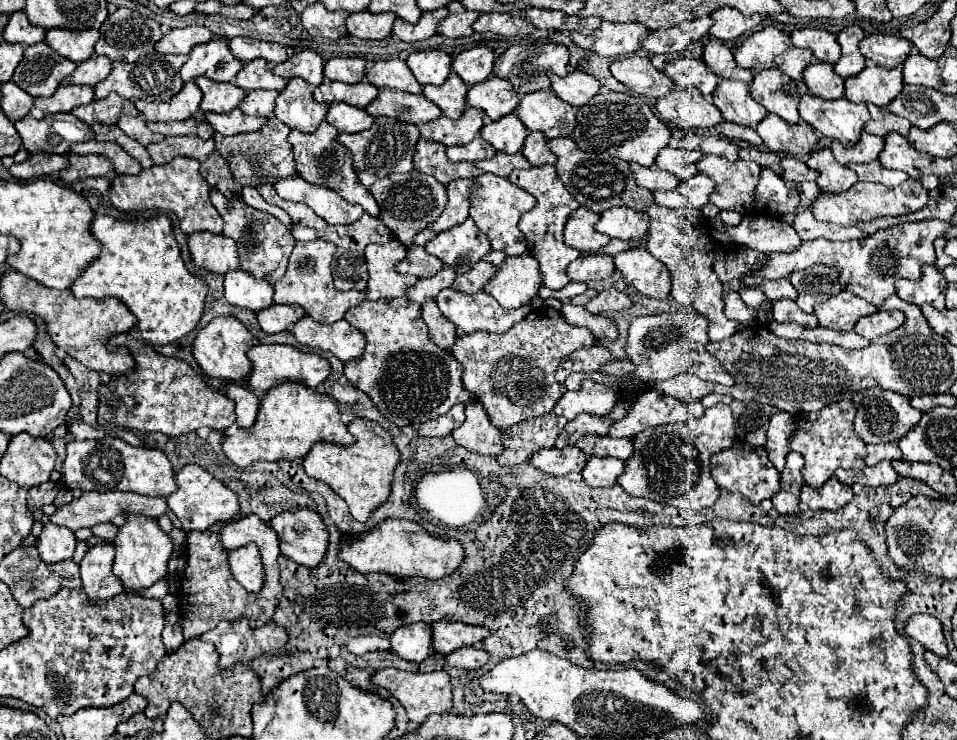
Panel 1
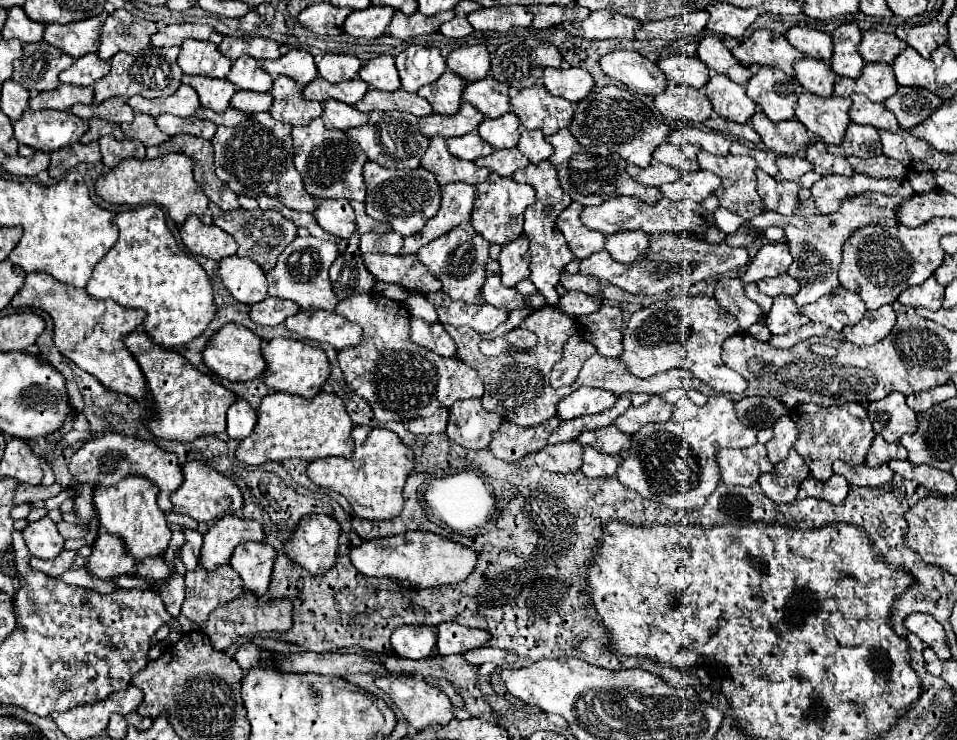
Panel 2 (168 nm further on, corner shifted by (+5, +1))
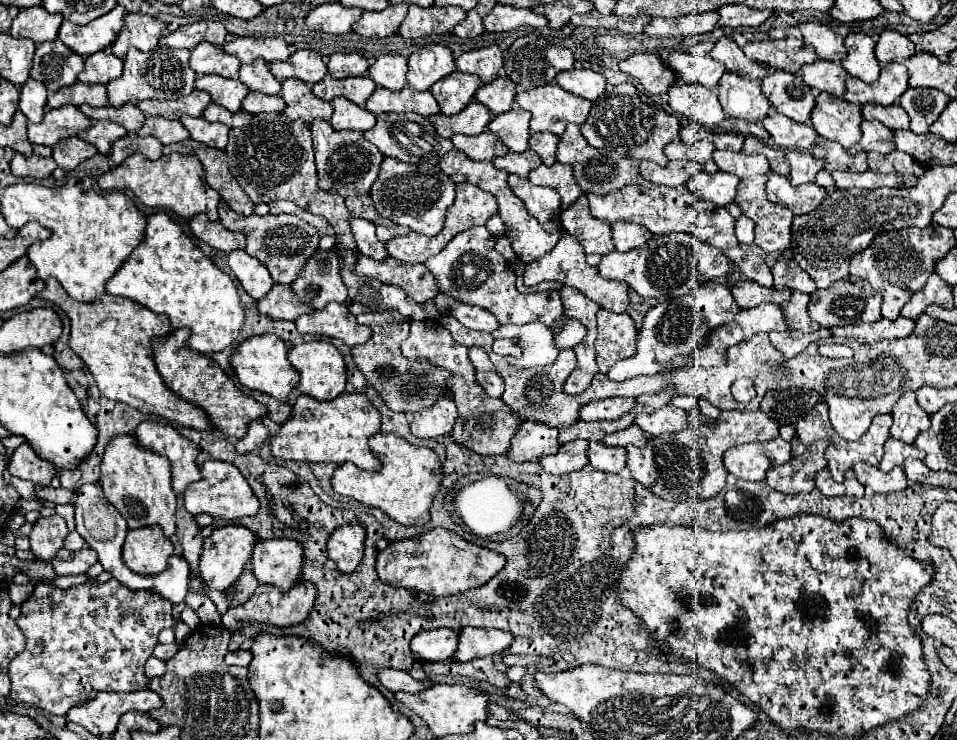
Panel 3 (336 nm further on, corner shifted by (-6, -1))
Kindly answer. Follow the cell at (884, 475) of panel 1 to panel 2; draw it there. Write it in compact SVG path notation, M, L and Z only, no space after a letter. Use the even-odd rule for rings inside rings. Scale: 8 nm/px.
M835 461L833 471L837 475L843 475L849 481L849 485L859 485L859 487L879 487L891 481L893 477L889 465L869 467L869 465L849 465L845 461Z

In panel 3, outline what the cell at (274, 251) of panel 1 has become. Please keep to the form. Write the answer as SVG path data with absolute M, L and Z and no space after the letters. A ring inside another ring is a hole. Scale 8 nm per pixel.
M220 201L218 205L218 213L220 213L220 223L230 229L230 231L240 231L246 237L246 253L256 257L272 275L272 279L276 283L284 283L290 285L294 281L294 277L298 277L298 273L302 271L302 265L306 265L306 261L318 251L318 241L320 235L318 231L302 221L300 217L294 215L248 215L242 217L240 213L234 213L226 201Z

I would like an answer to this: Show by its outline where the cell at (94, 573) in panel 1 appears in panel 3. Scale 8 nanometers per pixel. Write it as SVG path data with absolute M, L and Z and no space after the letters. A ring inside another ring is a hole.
M152 525L150 529L134 529L126 535L122 559L134 573L158 575L166 569L172 555L174 545L158 525Z

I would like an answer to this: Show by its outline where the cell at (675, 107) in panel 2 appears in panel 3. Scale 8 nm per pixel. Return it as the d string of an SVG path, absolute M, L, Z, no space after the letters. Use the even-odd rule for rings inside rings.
M672 85L668 91L668 103L672 111L682 113L704 127L716 127L726 115L718 103L718 95L704 85Z

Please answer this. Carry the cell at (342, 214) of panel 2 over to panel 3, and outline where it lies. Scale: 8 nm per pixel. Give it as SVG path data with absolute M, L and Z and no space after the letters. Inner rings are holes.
M350 217L350 225L352 225L352 233L354 233L354 239L356 239L360 253L364 253L376 261L384 261L390 257L386 245L376 237L376 229L370 221Z

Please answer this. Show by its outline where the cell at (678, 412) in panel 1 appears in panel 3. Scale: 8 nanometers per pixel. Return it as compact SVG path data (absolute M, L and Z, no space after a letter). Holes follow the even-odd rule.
M666 405L652 415L638 415L636 425L650 437L660 433L678 433L688 429L688 413L674 405Z

